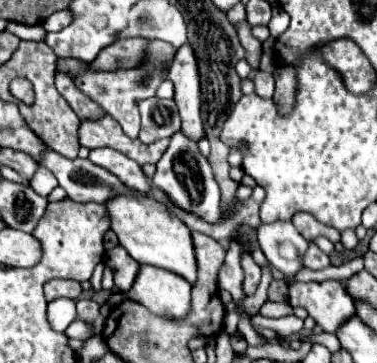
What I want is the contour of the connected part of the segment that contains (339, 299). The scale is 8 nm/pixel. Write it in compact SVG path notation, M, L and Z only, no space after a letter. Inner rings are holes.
M339 281L289 283L289 303L307 309L325 333L337 333L345 321L355 317L355 303Z

